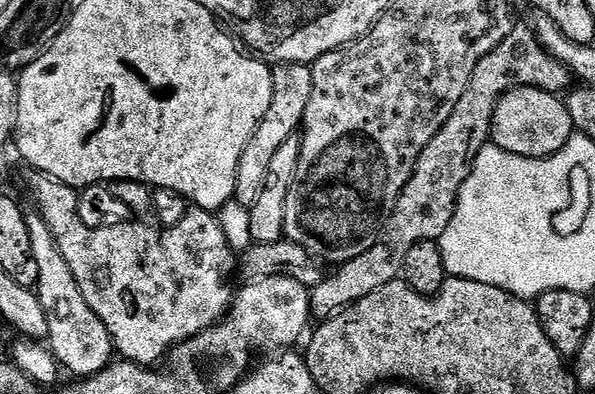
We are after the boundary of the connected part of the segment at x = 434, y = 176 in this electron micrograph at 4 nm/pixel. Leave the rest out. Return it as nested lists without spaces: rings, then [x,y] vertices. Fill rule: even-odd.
[[[513,26],[506,41],[478,61],[478,69],[474,69],[474,77],[470,77],[470,85],[466,85],[466,93],[462,101],[458,101],[458,109],[450,113],[450,121],[446,121],[438,137],[422,149],[422,157],[418,157],[418,165],[414,165],[412,179],[406,189],[402,189],[395,211],[388,216],[380,232],[379,243],[362,253],[362,257],[339,264],[333,279],[331,276],[311,288],[312,315],[320,321],[330,319],[362,301],[362,297],[370,297],[370,293],[382,289],[382,285],[390,285],[401,278],[406,253],[410,253],[414,245],[422,245],[422,241],[439,241],[442,233],[446,233],[453,219],[457,218],[462,185],[473,171],[477,157],[489,146],[494,109],[507,91],[513,91],[515,87],[540,87],[544,91],[564,93],[573,83],[572,70],[540,44],[540,38],[531,26]]]

